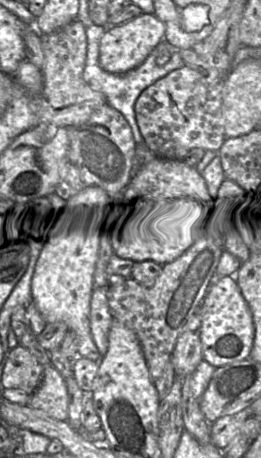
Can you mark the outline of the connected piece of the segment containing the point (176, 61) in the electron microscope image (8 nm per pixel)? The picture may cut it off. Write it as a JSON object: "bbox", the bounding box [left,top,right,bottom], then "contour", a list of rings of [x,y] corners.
{"bbox":[83,25,184,144],"contour":[[[92,25],[86,28],[87,37],[87,59],[83,72],[85,82],[94,91],[102,93],[106,97],[106,102],[112,108],[120,112],[128,122],[132,137],[136,144],[142,143],[142,137],[136,122],[134,106],[139,95],[150,85],[157,82],[159,79],[168,75],[184,66],[180,52],[176,51],[171,56],[168,62],[163,66],[157,66],[155,58],[157,56],[157,49],[148,55],[141,65],[123,74],[112,74],[102,69],[99,64],[99,46],[103,34],[106,32],[105,27]]]}

